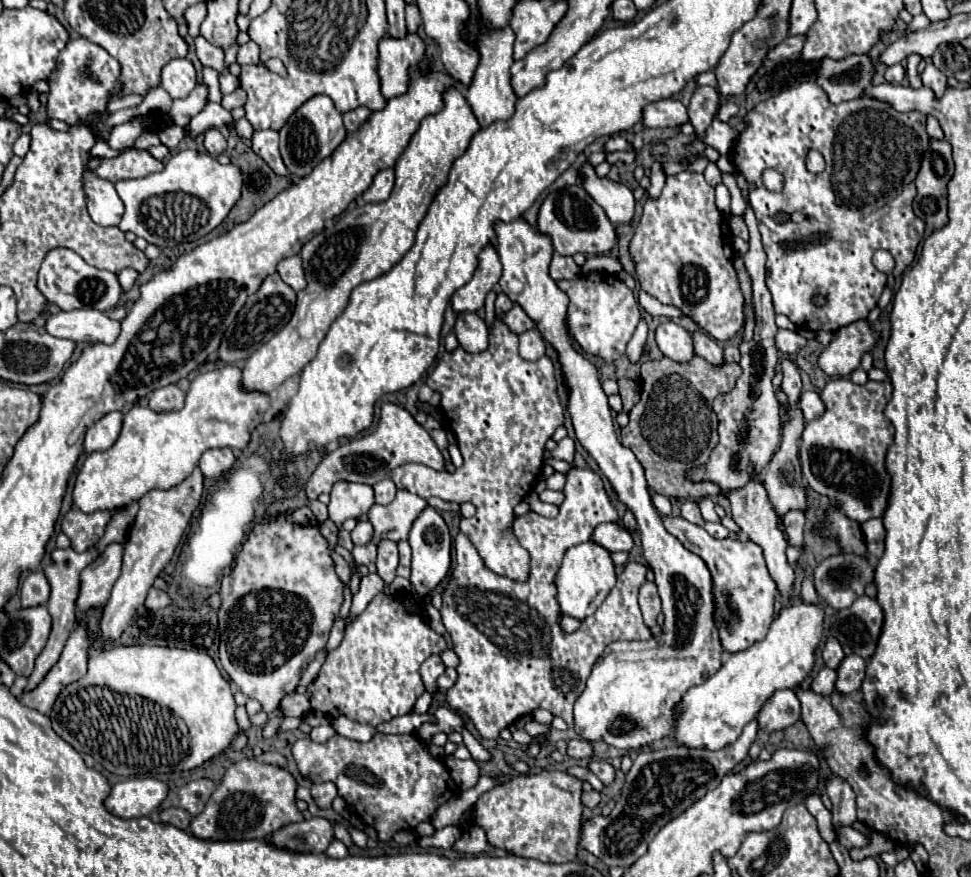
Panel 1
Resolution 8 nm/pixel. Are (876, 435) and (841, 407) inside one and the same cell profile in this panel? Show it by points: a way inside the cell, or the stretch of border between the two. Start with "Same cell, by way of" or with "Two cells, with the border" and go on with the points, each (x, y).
Same cell, by way of (871, 427), (858, 420)

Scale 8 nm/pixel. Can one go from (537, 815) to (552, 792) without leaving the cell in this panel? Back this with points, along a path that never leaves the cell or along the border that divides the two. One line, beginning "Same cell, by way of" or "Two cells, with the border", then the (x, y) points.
Same cell, by way of (552, 804)

